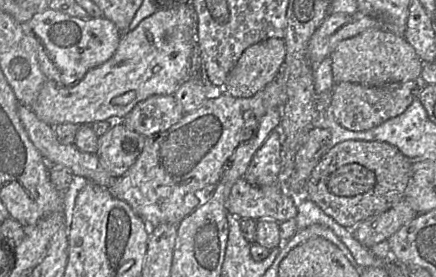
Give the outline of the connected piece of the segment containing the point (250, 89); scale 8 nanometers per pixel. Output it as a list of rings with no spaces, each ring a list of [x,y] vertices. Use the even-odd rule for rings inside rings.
[[[269,38],[248,47],[226,77],[222,90],[236,98],[250,98],[275,80],[284,64],[284,39]]]

